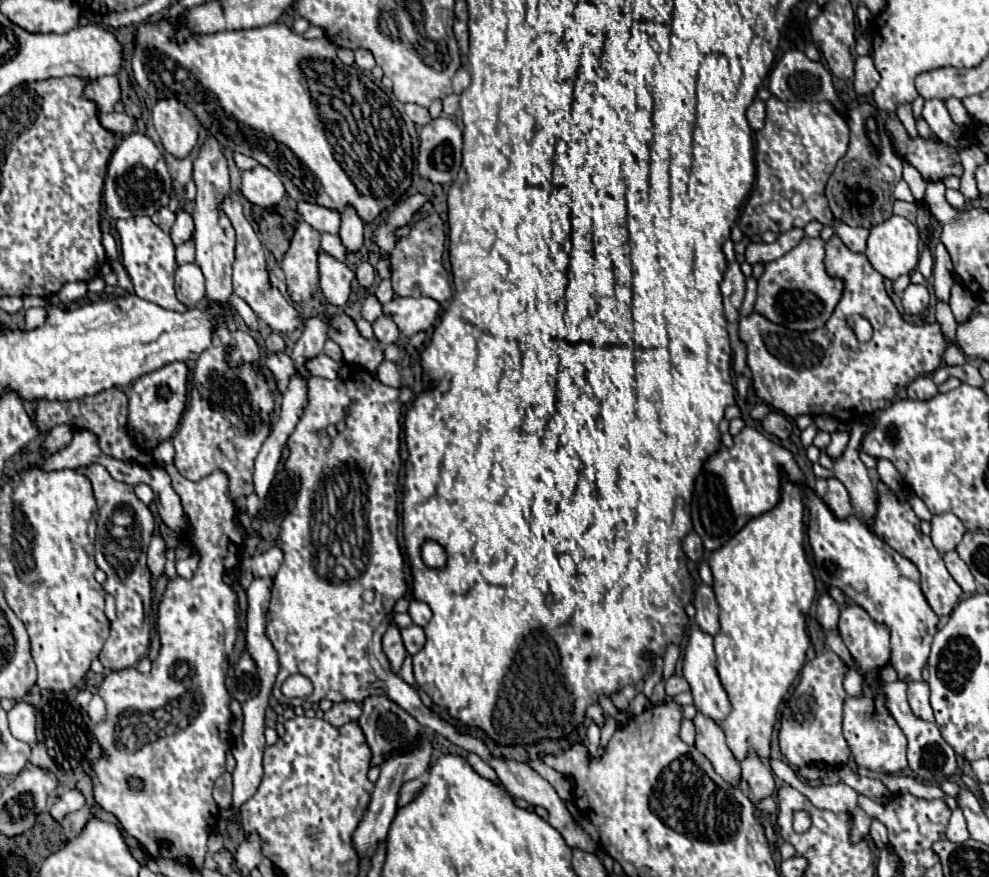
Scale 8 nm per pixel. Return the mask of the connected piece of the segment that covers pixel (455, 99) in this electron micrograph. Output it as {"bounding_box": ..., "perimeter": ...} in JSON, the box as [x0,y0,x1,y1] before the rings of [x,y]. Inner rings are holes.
{"bounding_box":[442,94,460,116],"perimeter":[[[450,94],[442,100],[444,106],[444,114],[446,116],[458,116],[460,114],[460,96],[458,94]]]}

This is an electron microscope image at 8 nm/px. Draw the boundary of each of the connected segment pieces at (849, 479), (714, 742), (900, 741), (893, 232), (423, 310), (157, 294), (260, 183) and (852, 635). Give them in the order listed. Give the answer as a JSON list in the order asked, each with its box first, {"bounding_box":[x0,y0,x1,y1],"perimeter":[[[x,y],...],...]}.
[{"bounding_box":[834,418,876,524],"perimeter":[[[872,418],[864,420],[864,422],[856,422],[852,428],[852,436],[850,442],[846,446],[846,450],[842,452],[840,458],[834,458],[834,476],[846,486],[846,490],[850,492],[852,504],[856,508],[856,514],[860,516],[862,522],[872,524],[874,518],[874,510],[876,510],[876,496],[874,496],[874,484],[870,482],[868,470],[860,460],[860,444],[862,444],[862,436],[866,434],[866,430],[870,428]]]},{"bounding_box":[692,712,740,786],"perimeter":[[[696,712],[692,720],[696,726],[696,748],[712,762],[716,774],[720,774],[732,786],[738,786],[736,780],[740,778],[740,766],[734,762],[726,746],[722,728],[702,712]]]},{"bounding_box":[844,682,908,774],"perimeter":[[[864,682],[864,690],[866,690],[864,698],[848,696],[848,700],[846,700],[846,706],[844,706],[844,738],[846,738],[846,742],[852,750],[858,766],[866,766],[866,768],[876,770],[876,772],[898,774],[902,768],[908,766],[906,736],[902,734],[902,730],[898,728],[894,718],[890,718],[890,714],[886,714],[886,706],[884,706],[882,698],[878,698],[878,694],[874,694],[870,690],[868,682]]]},{"bounding_box":[866,216,920,282],"perimeter":[[[892,216],[890,220],[886,220],[870,230],[866,256],[868,256],[868,262],[874,266],[874,270],[878,270],[890,282],[896,282],[902,274],[910,274],[918,266],[918,258],[920,258],[918,244],[920,244],[918,228],[902,216]]]},{"bounding_box":[384,298,440,336],"perimeter":[[[394,298],[384,304],[384,314],[390,314],[398,324],[400,332],[406,336],[414,336],[420,330],[432,328],[438,318],[440,304],[434,298]]]},{"bounding_box":[116,218,186,310],"perimeter":[[[128,218],[128,220],[118,220],[116,224],[120,242],[122,242],[122,264],[132,280],[136,296],[142,300],[154,302],[162,308],[170,310],[186,310],[182,302],[176,300],[172,278],[176,270],[176,258],[174,258],[174,244],[168,234],[162,234],[158,226],[150,218]]]},{"bounding_box":[240,164,286,208],"perimeter":[[[260,164],[252,170],[242,172],[242,188],[240,190],[252,204],[258,204],[264,208],[278,204],[286,196],[282,180]]]},{"bounding_box":[838,604,890,676],"perimeter":[[[852,604],[842,610],[838,632],[862,670],[878,676],[890,660],[890,634],[886,626],[874,622],[866,610]]]}]

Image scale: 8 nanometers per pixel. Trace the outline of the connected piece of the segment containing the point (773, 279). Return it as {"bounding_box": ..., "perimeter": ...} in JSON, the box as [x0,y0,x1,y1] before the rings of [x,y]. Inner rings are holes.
{"bounding_box":[754,236,842,332],"perimeter":[[[804,236],[802,242],[778,260],[766,264],[764,274],[758,278],[758,298],[754,310],[774,324],[782,324],[790,330],[812,332],[822,328],[834,312],[840,296],[842,282],[830,278],[824,270],[824,240]]]}

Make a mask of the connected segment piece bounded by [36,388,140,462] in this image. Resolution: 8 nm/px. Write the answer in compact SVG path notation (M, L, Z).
M110 388L96 396L78 398L78 400L70 400L70 402L38 400L36 402L36 426L42 432L48 432L50 428L54 428L58 424L68 424L78 430L90 430L98 438L98 446L106 456L122 460L122 462L132 462L140 448L128 436L128 430L126 430L126 414L128 414L126 402L128 402L126 394L120 392L118 388Z

